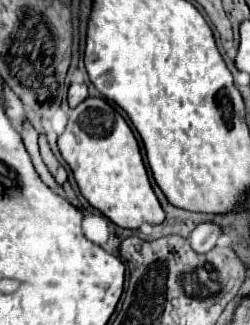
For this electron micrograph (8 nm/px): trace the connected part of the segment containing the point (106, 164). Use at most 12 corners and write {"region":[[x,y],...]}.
{"region":[[104,98],[72,110],[58,148],[116,226],[164,222],[140,146]]}

